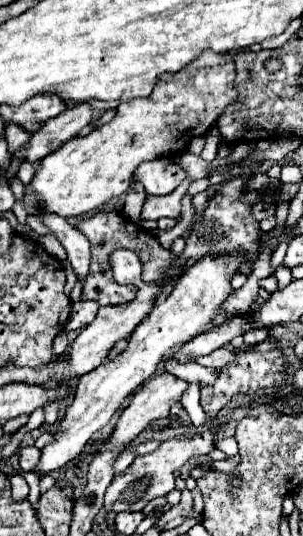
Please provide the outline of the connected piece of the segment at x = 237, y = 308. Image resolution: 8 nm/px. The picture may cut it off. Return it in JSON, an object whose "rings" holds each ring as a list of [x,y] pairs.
{"rings":[[[251,273],[247,283],[241,289],[233,291],[231,299],[227,299],[227,303],[223,303],[221,313],[231,317],[231,315],[241,315],[243,311],[249,311],[257,299],[257,291],[259,291],[259,277],[255,273]]]}

